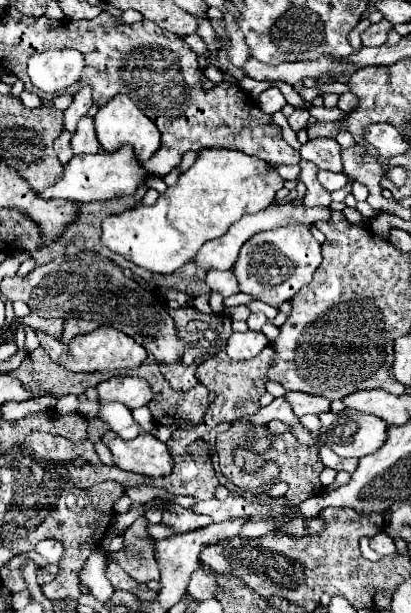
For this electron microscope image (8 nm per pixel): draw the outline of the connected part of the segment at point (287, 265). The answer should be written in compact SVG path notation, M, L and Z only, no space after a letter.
M280 227L258 233L254 239L246 241L232 271L238 277L242 293L254 295L260 301L278 307L282 301L290 301L304 285L312 281L312 275L320 263L320 243L312 237L310 227Z

